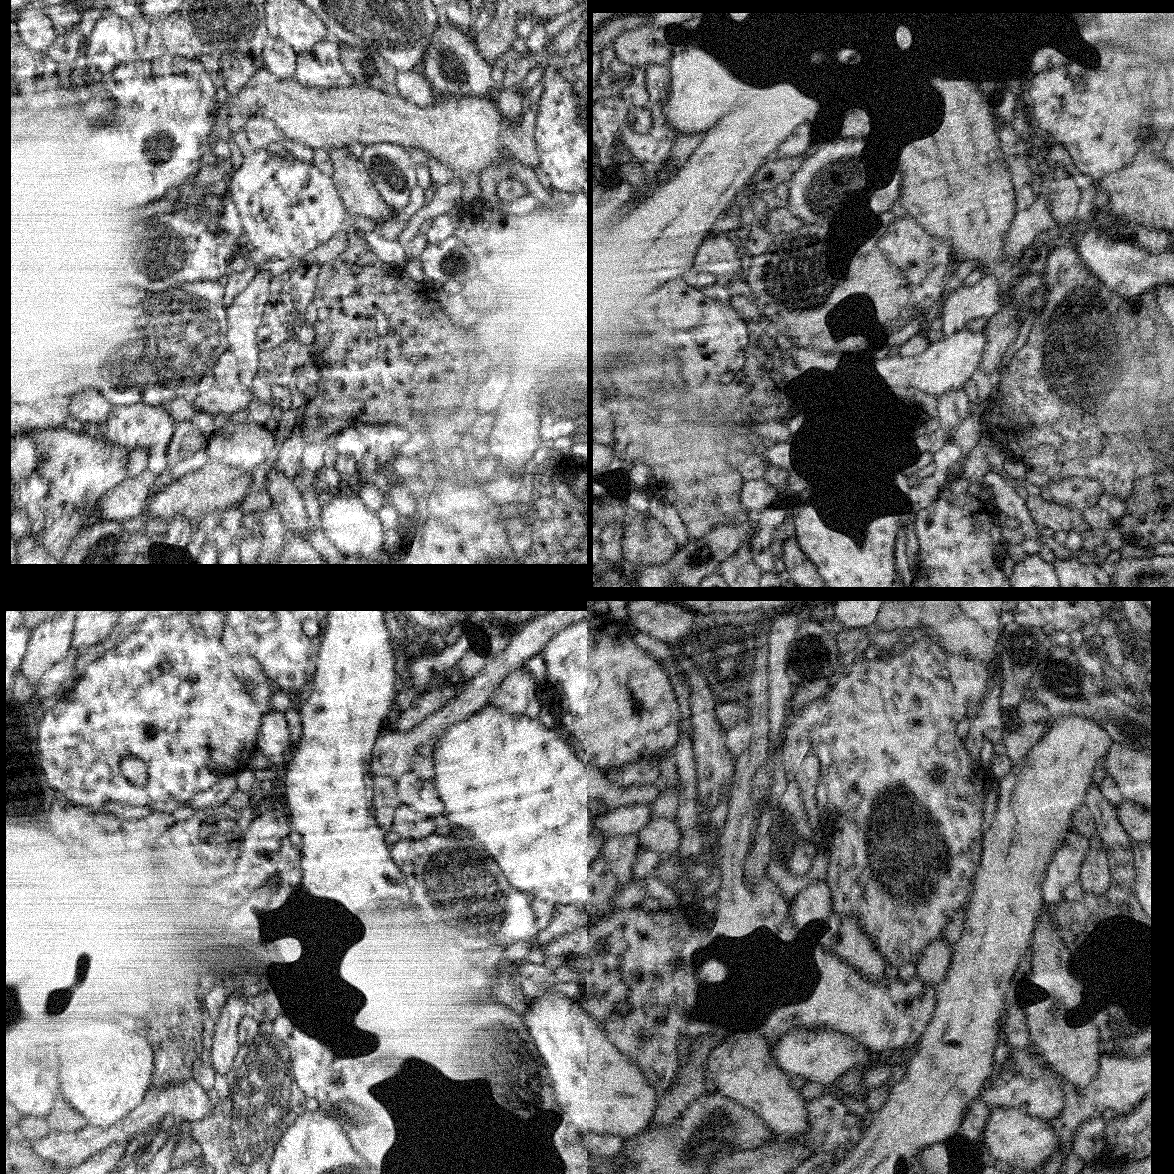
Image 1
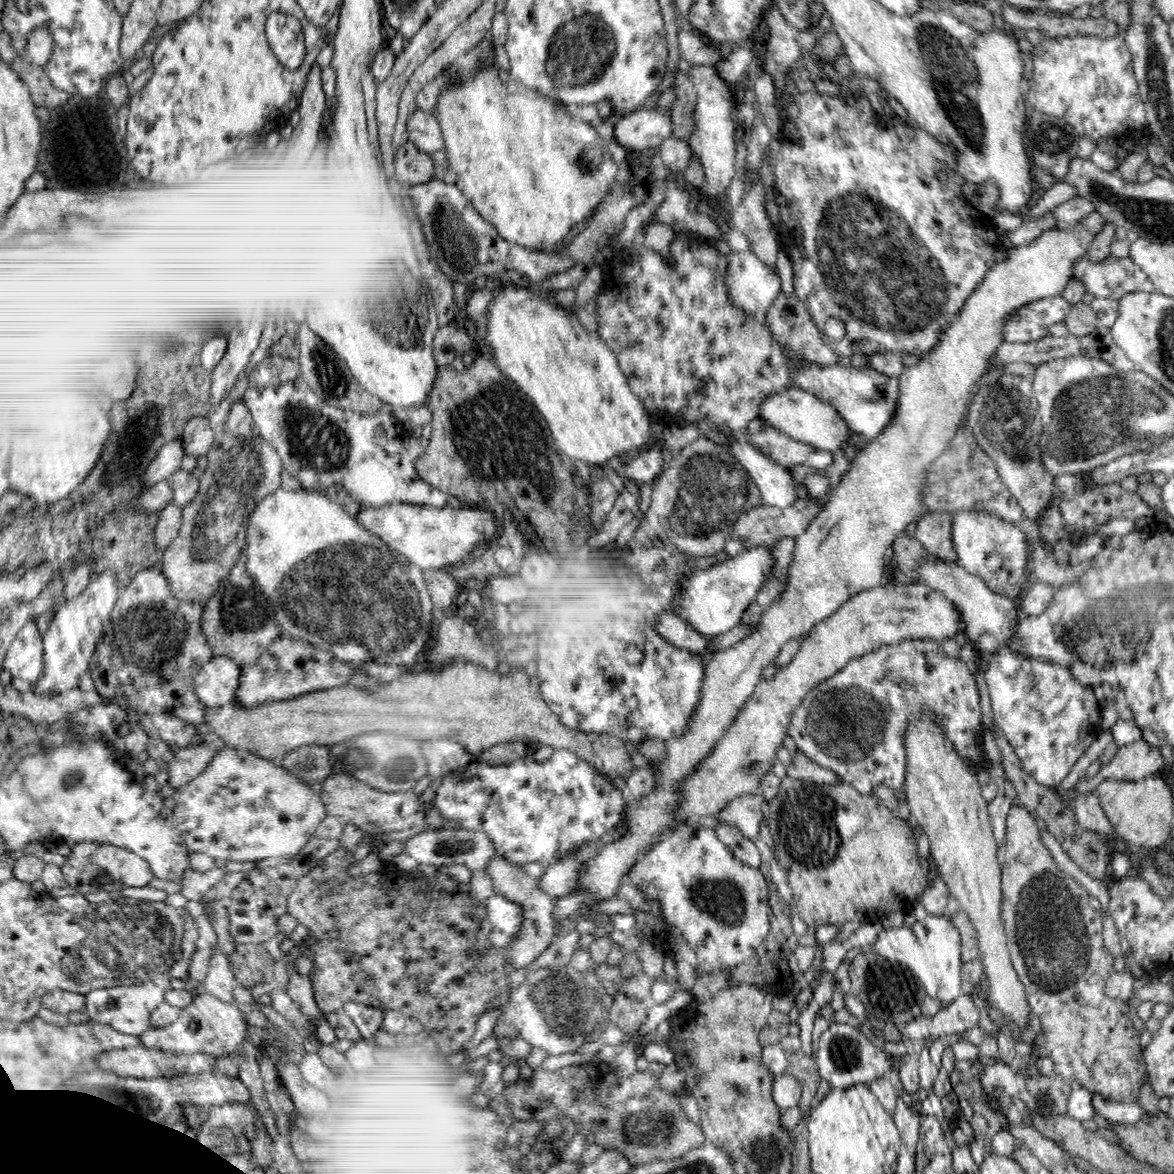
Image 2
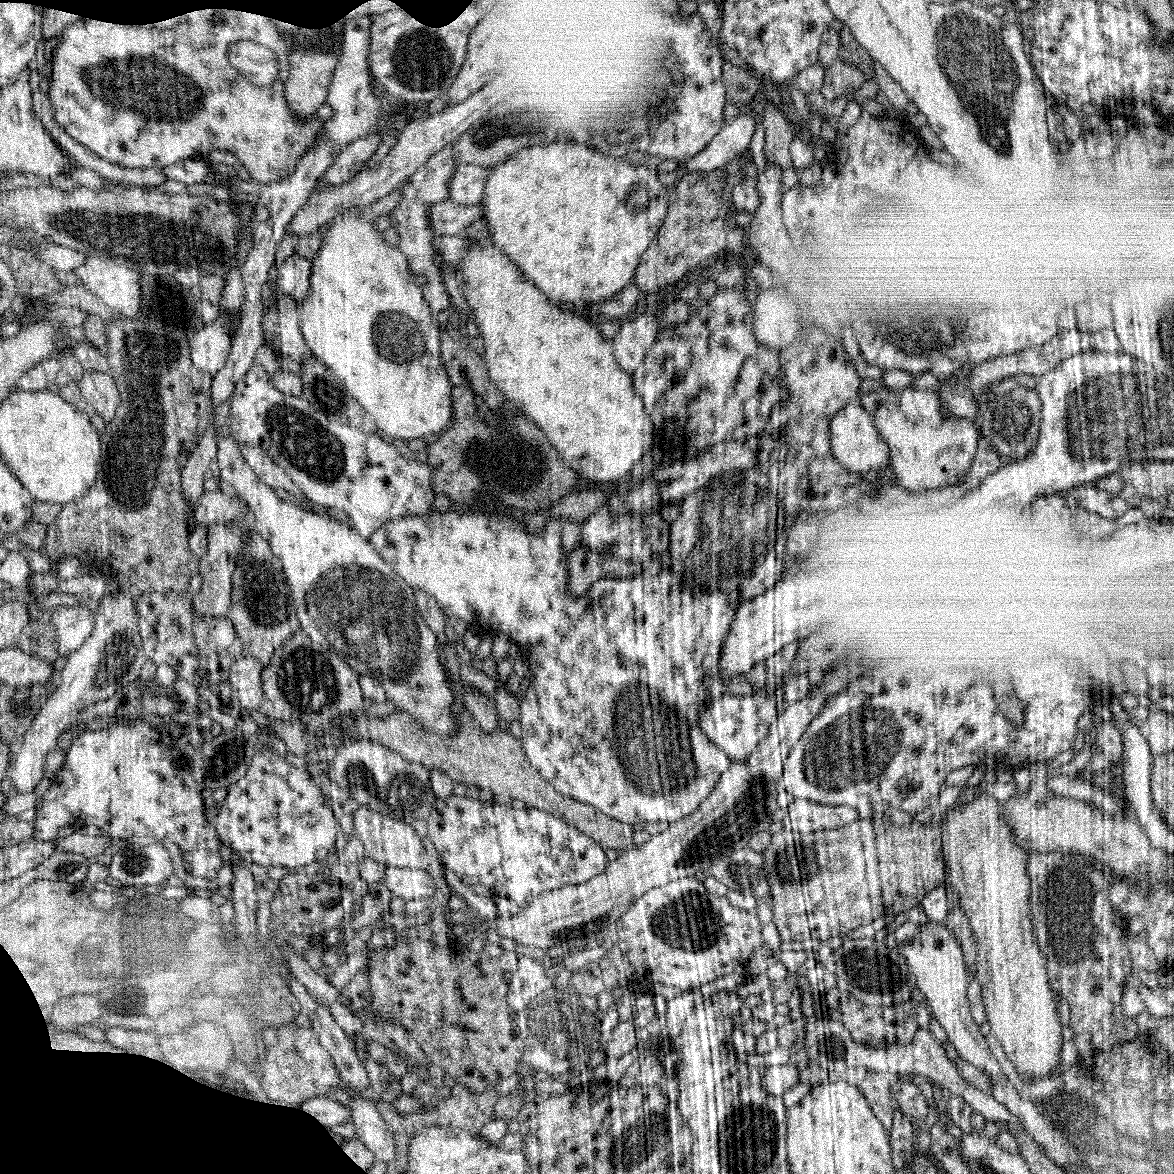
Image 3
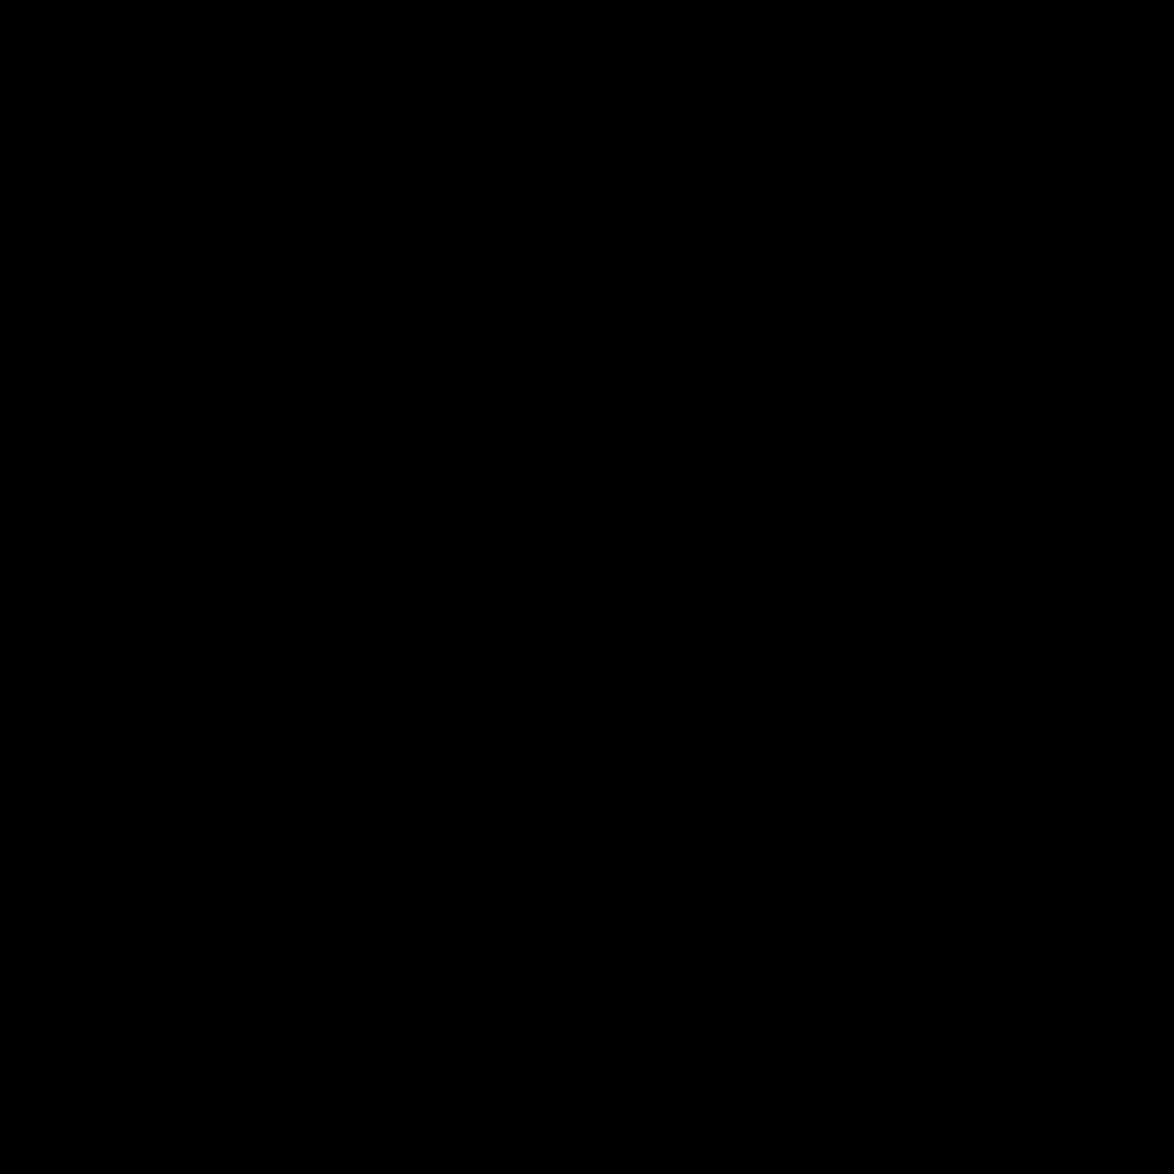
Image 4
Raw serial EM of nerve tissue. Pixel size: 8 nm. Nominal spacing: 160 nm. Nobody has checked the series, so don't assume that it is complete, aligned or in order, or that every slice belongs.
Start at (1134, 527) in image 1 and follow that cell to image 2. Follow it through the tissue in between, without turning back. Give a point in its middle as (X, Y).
(1156, 1140)

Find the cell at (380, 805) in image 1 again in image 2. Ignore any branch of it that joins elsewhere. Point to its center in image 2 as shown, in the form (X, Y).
(444, 22)

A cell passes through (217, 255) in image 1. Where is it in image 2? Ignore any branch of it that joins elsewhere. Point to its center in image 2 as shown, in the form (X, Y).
(129, 871)

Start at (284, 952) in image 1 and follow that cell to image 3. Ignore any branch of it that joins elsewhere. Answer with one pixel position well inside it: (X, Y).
(294, 279)

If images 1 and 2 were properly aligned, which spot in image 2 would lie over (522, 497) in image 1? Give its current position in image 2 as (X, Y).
(515, 1112)

